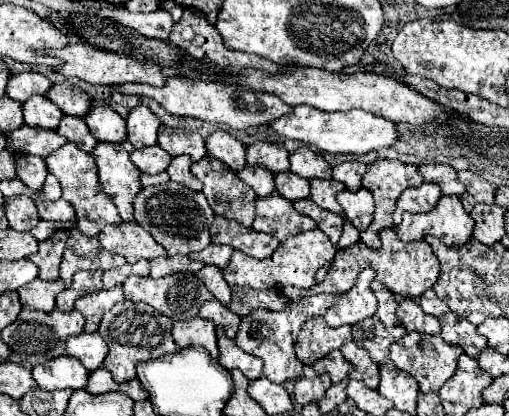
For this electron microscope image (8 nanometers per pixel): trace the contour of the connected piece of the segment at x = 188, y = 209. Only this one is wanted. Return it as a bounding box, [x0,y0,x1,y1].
[134,182,214,256]

